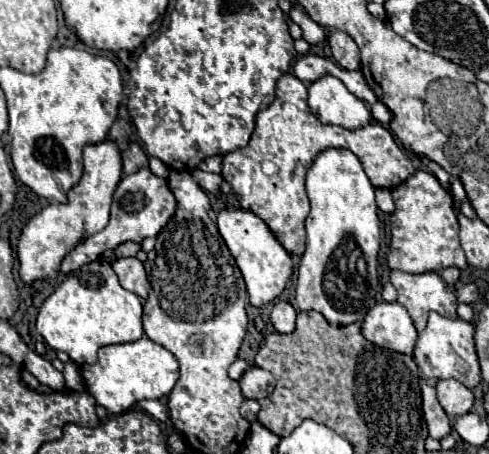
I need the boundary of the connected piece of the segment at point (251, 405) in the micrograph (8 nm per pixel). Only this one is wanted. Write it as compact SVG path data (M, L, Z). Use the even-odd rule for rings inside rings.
M245 400L241 404L241 416L249 422L257 420L257 412L259 412L259 402L257 400Z

